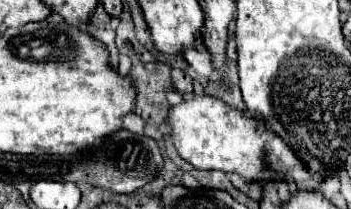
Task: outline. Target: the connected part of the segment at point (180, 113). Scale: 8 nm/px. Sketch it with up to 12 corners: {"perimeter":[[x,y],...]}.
{"perimeter":[[209,95],[171,107],[179,155],[247,181],[317,191],[261,119]]}

